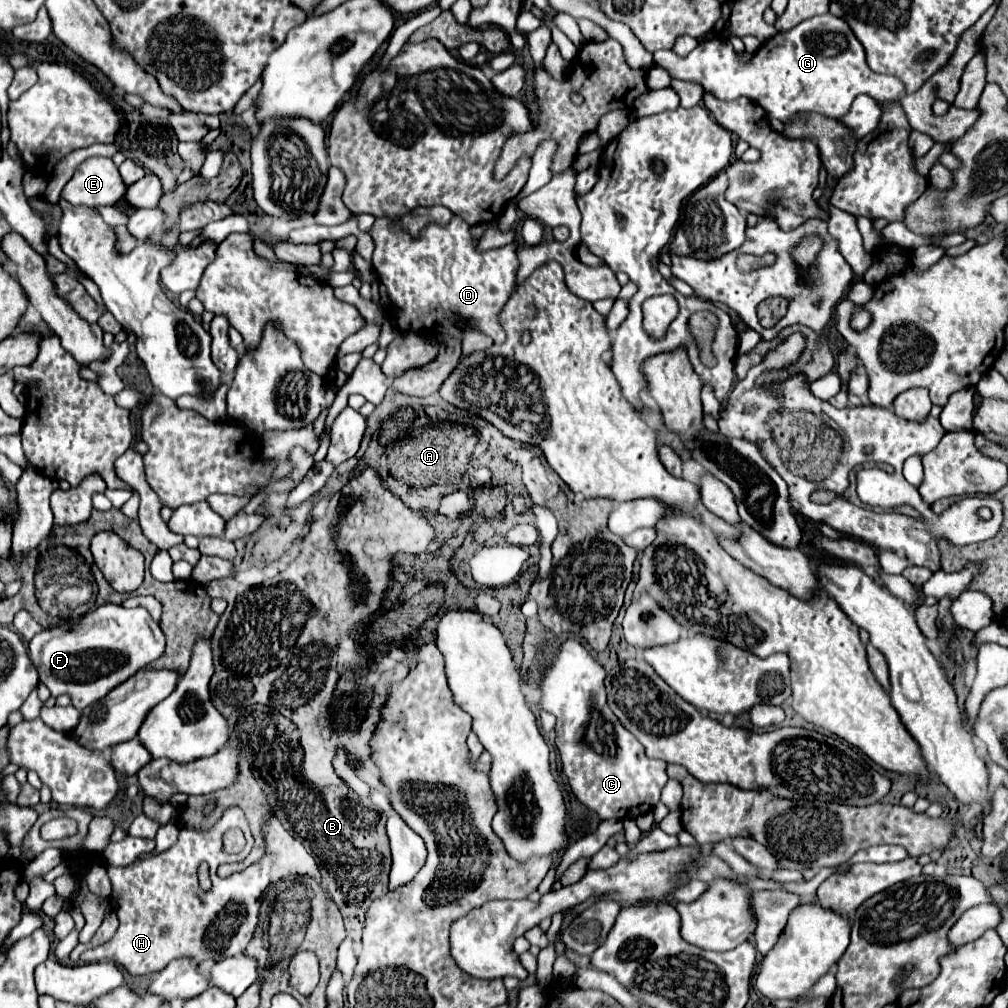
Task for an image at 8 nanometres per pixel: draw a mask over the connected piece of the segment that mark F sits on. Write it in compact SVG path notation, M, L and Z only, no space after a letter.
M103 605L91 613L87 613L77 625L61 625L41 631L29 641L29 659L39 671L39 681L43 681L53 697L59 697L63 693L71 695L73 705L77 709L85 709L87 705L95 703L97 699L105 697L115 685L129 679L133 673L161 657L165 651L165 637L159 629L159 623L155 623L143 607L125 609L121 605Z

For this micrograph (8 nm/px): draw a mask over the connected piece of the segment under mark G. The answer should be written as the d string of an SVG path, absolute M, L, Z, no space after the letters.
M831 13L817 15L789 31L777 33L759 47L749 63L743 63L725 39L701 43L687 57L661 49L653 53L653 59L669 69L675 79L695 81L723 101L749 97L781 123L799 113L821 113L829 119L841 119L861 93L875 101L897 101L905 95L905 87L897 77L879 75L869 69L863 45L855 39L849 25Z

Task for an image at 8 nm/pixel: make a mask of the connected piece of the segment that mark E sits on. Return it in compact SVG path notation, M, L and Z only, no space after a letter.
M89 157L63 187L61 197L71 205L115 205L123 199L127 187L121 181L115 163L109 157Z

